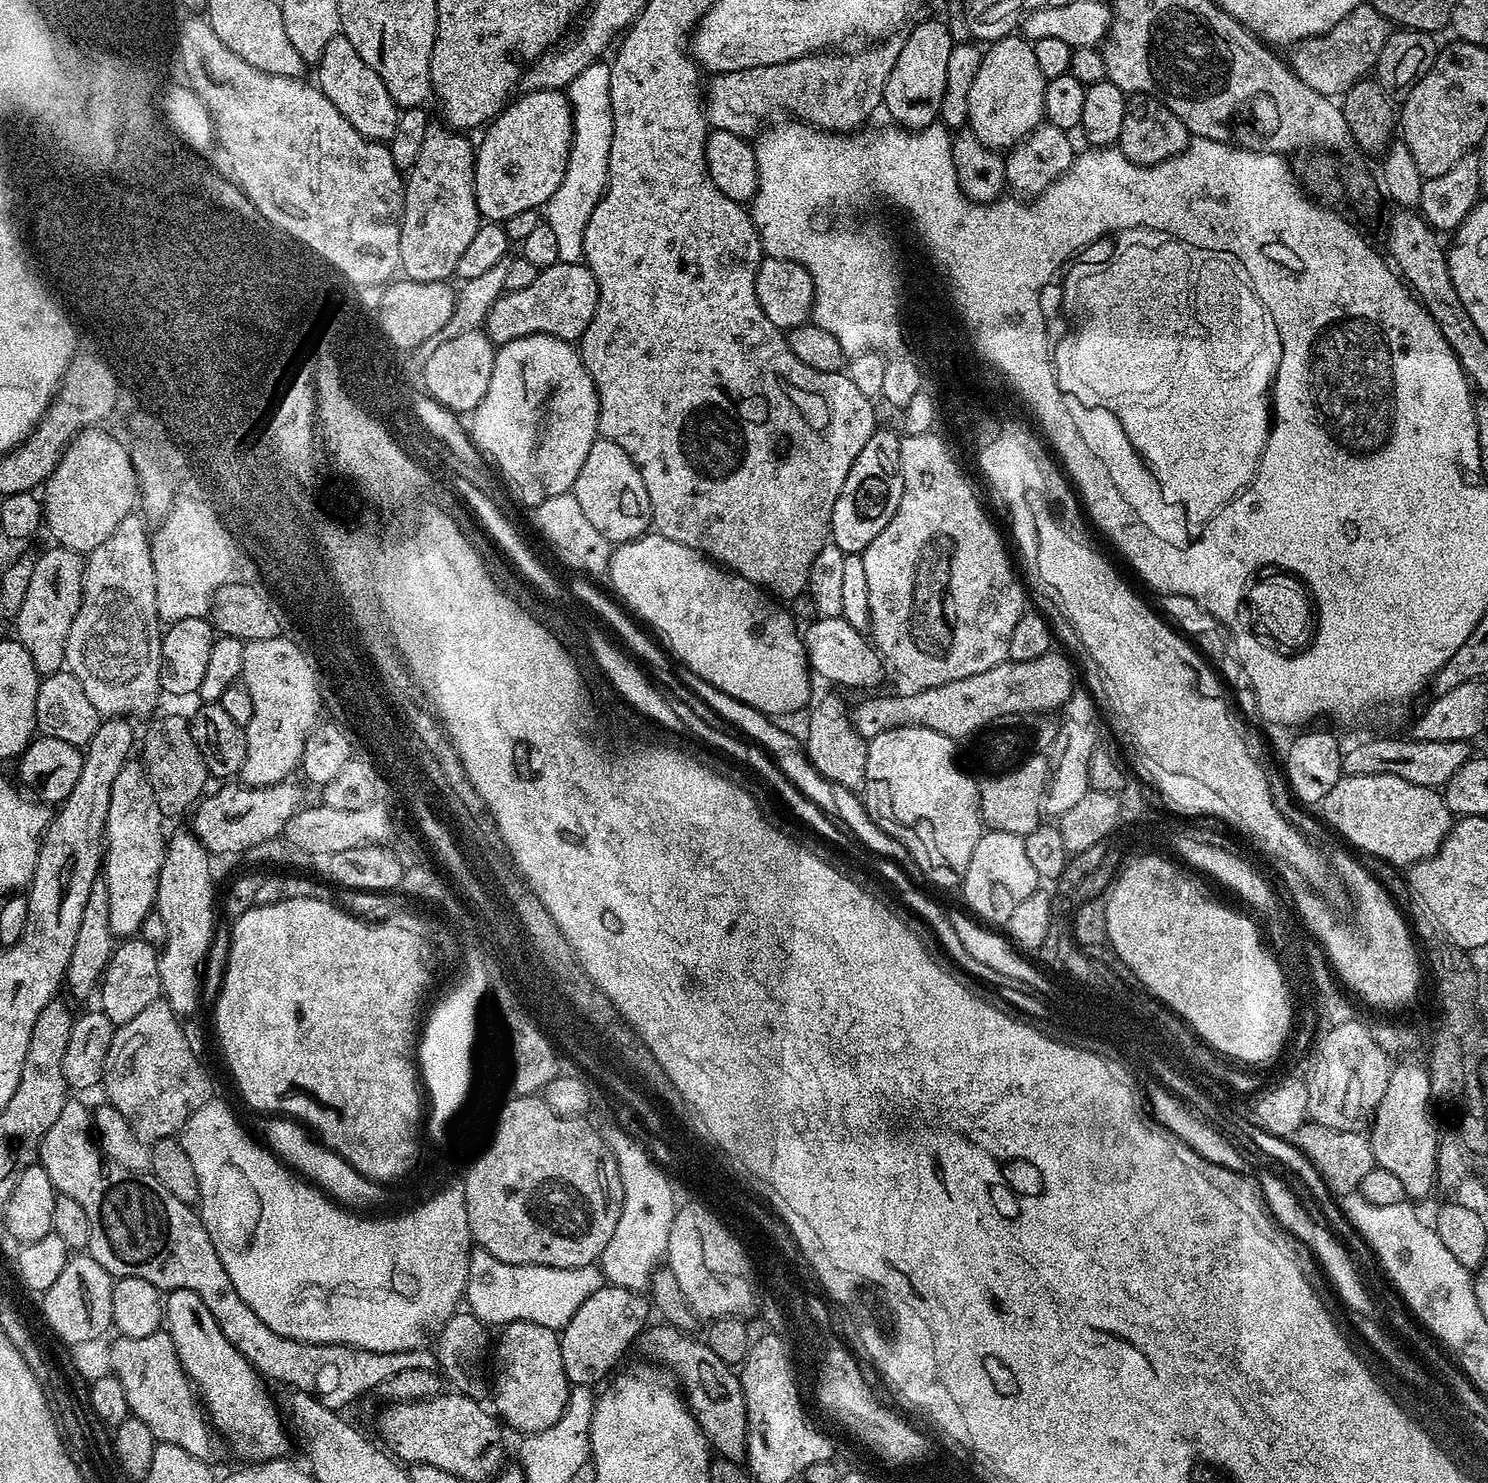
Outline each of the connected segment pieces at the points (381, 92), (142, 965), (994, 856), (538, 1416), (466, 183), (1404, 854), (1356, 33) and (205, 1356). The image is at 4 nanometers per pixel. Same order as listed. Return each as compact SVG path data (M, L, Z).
M337 34L332 40L327 42L324 52L318 59L320 65L320 81L318 87L330 102L362 134L367 140L377 142L391 141L394 130L398 126L400 112L396 103L390 98L386 86L382 86L382 78L358 58L358 50L350 46L350 42L343 34Z
M128 938L117 943L112 950L112 957L104 967L104 974L98 985L100 994L99 1011L115 1026L130 1022L137 1014L142 1014L146 1006L161 999L160 957L157 945L146 942L143 938Z
M995 830L981 834L978 846L974 846L974 854L970 854L970 866L966 866L963 888L965 902L977 912L972 911L981 921L992 926L1007 925L1010 914L1014 914L1018 902L1030 898L1030 894L1038 890L1038 877L1034 874L1034 866L1027 858L1024 837Z
M515 1320L512 1324L503 1325L500 1341L494 1344L494 1364L496 1368L496 1380L494 1376L494 1386L496 1382L496 1408L499 1419L505 1425L509 1424L514 1431L519 1434L531 1434L541 1432L562 1414L568 1405L568 1394L570 1385L566 1378L566 1370L562 1366L562 1350L560 1349L560 1337L553 1329L546 1326L538 1326L529 1320Z
M447 126L429 127L426 138L422 142L422 150L418 150L418 158L414 162L414 166L407 173L406 183L404 185L404 213L400 219L400 267L399 271L403 273L407 279L417 280L418 282L438 282L439 280L447 281L448 275L451 277L455 273L458 266L458 258L462 258L462 253L466 251L466 246L473 238L474 234L478 234L482 217L478 206L476 205L476 191L474 190L474 174L476 173L476 154L474 144L467 140L467 135L461 134L459 131L453 130Z
M1394 774L1341 775L1322 801L1324 816L1353 844L1388 864L1411 866L1432 856L1454 823L1448 803L1435 788L1418 786Z
M1361 2L1330 31L1295 41L1287 49L1286 63L1299 80L1310 86L1310 90L1318 90L1318 94L1323 96L1340 98L1350 85L1365 79L1375 69L1378 54L1382 54L1382 46L1386 46L1393 31L1392 21L1378 14L1372 3Z
M173 1288L167 1293L164 1310L166 1330L174 1342L178 1362L191 1380L196 1395L200 1397L211 1427L230 1440L233 1450L248 1459L245 1461L263 1462L283 1457L288 1448L288 1440L284 1437L285 1421L281 1409L280 1412L276 1409L268 1393L269 1385L248 1359L229 1342L226 1334L222 1334L218 1322L214 1322L210 1310L206 1310L202 1298L198 1298L194 1290Z

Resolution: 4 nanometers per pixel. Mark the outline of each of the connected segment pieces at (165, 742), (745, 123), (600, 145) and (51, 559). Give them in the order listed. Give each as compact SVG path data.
M160 716L148 728L144 736L144 757L142 763L148 773L148 781L154 790L154 802L162 810L165 818L180 816L191 809L205 795L210 773L203 754L199 752L198 742L191 734L189 717Z
M897 30L883 37L877 48L864 48L849 56L843 56L840 50L821 50L785 64L717 72L702 96L704 119L713 129L745 138L755 137L763 120L783 108L824 130L847 133L859 129L863 125L860 123L883 105L886 78L890 78L890 70L902 54L904 37L905 33Z
M604 62L586 65L566 89L572 106L572 149L568 155L566 174L562 186L546 205L546 223L558 242L558 254L565 264L581 263L584 254L586 222L600 201L608 182L608 154L612 137L612 114L606 110L606 89L610 82L610 67Z
M52 546L49 552L35 557L30 586L26 586L22 610L18 610L14 621L14 636L22 646L26 646L26 650L30 650L30 658L34 658L34 666L40 671L41 677L65 667L66 638L82 603L85 567L86 560L81 553L61 546Z

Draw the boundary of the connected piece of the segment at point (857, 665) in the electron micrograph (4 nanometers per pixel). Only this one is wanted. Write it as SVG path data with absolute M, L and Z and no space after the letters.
M839 616L817 618L803 629L804 650L813 673L825 676L844 688L868 688L880 680L882 657L861 629L847 624Z

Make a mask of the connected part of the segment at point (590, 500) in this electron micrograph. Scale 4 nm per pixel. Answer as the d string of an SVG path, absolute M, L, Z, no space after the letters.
M598 438L592 443L586 462L582 462L582 470L578 470L574 493L587 521L613 545L639 540L652 528L650 498L642 474L634 466L630 454L614 442Z

